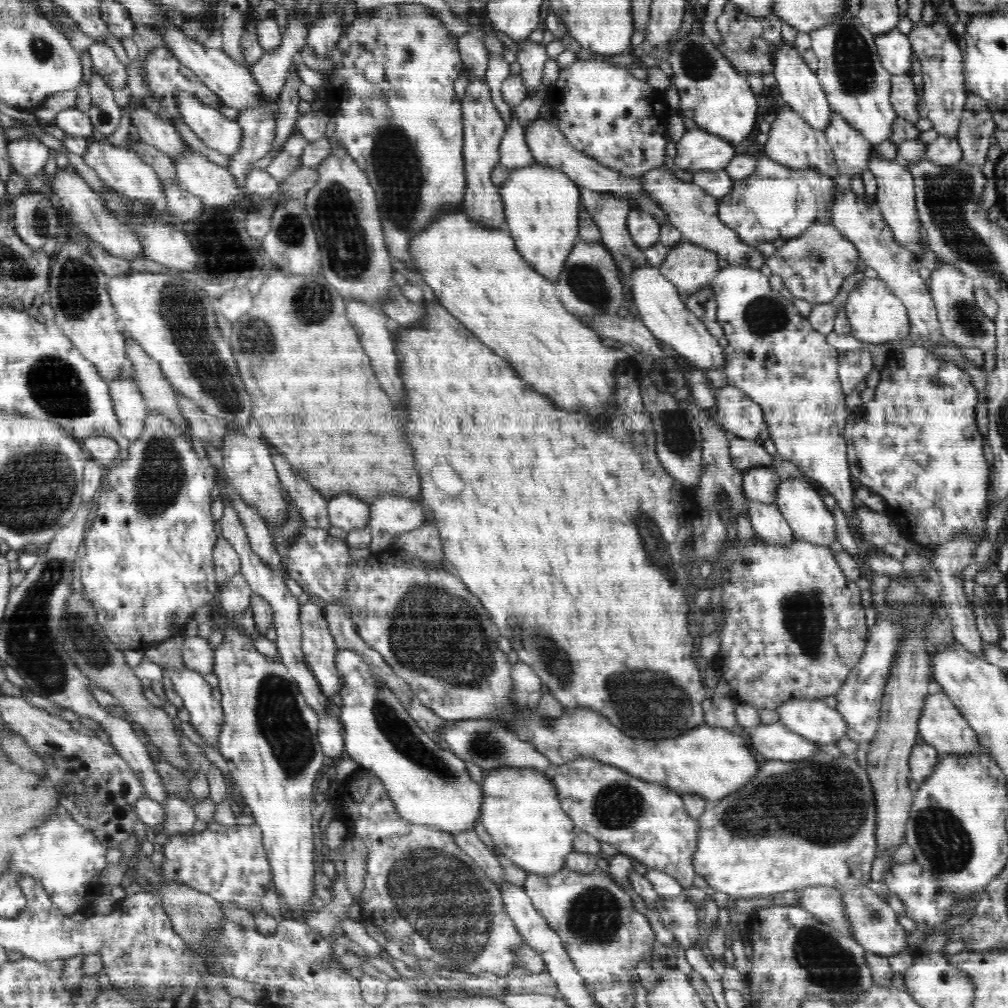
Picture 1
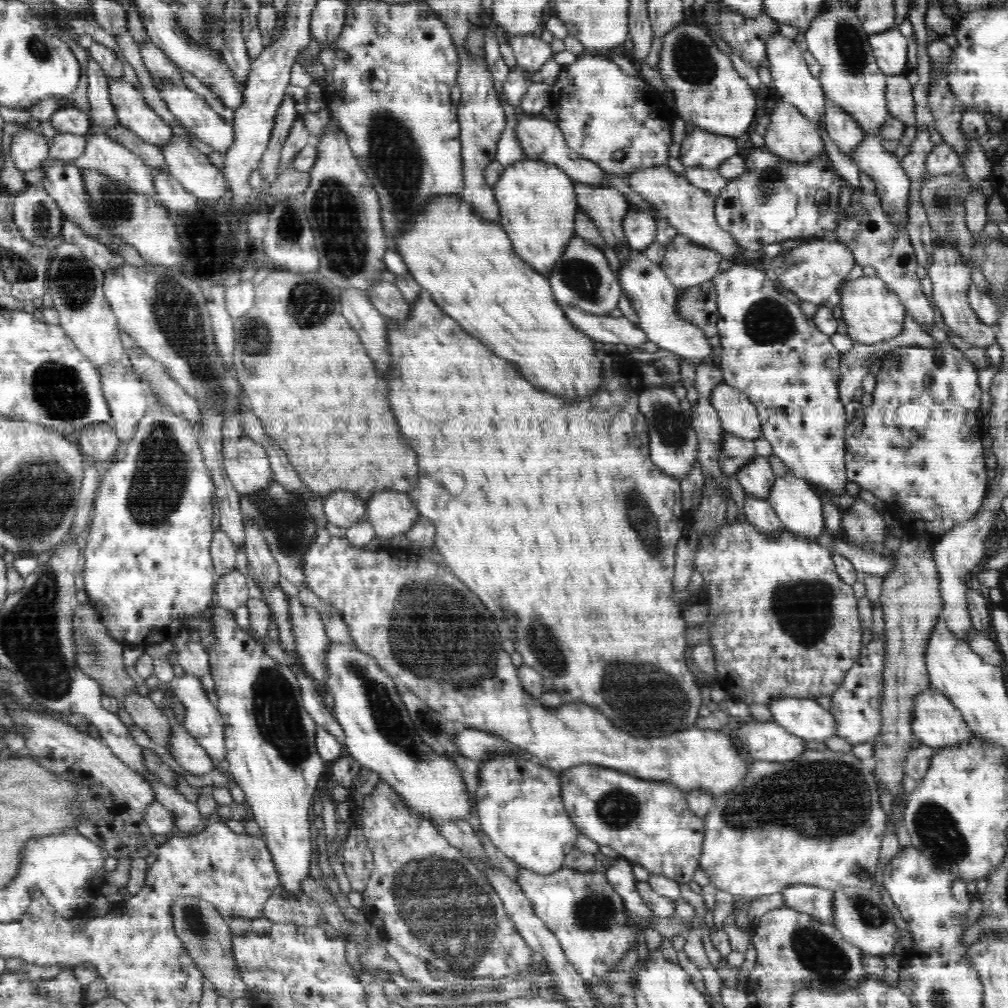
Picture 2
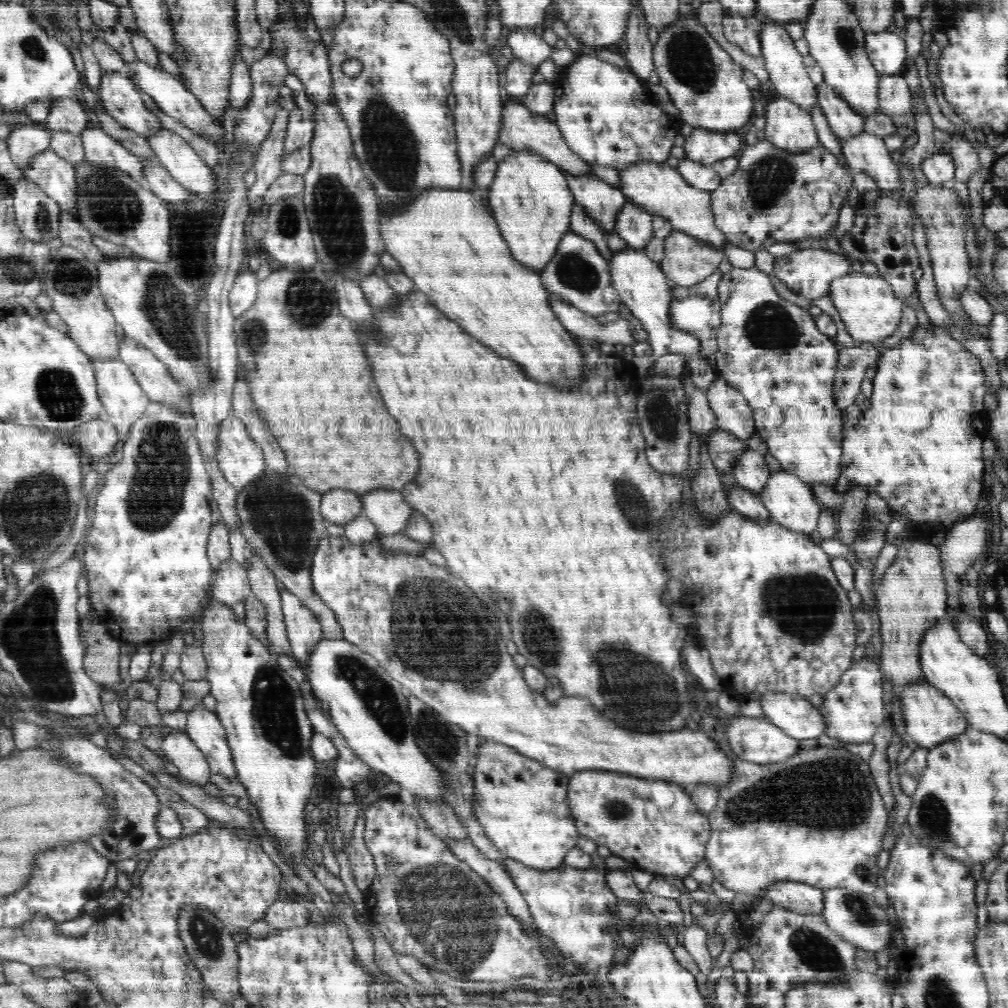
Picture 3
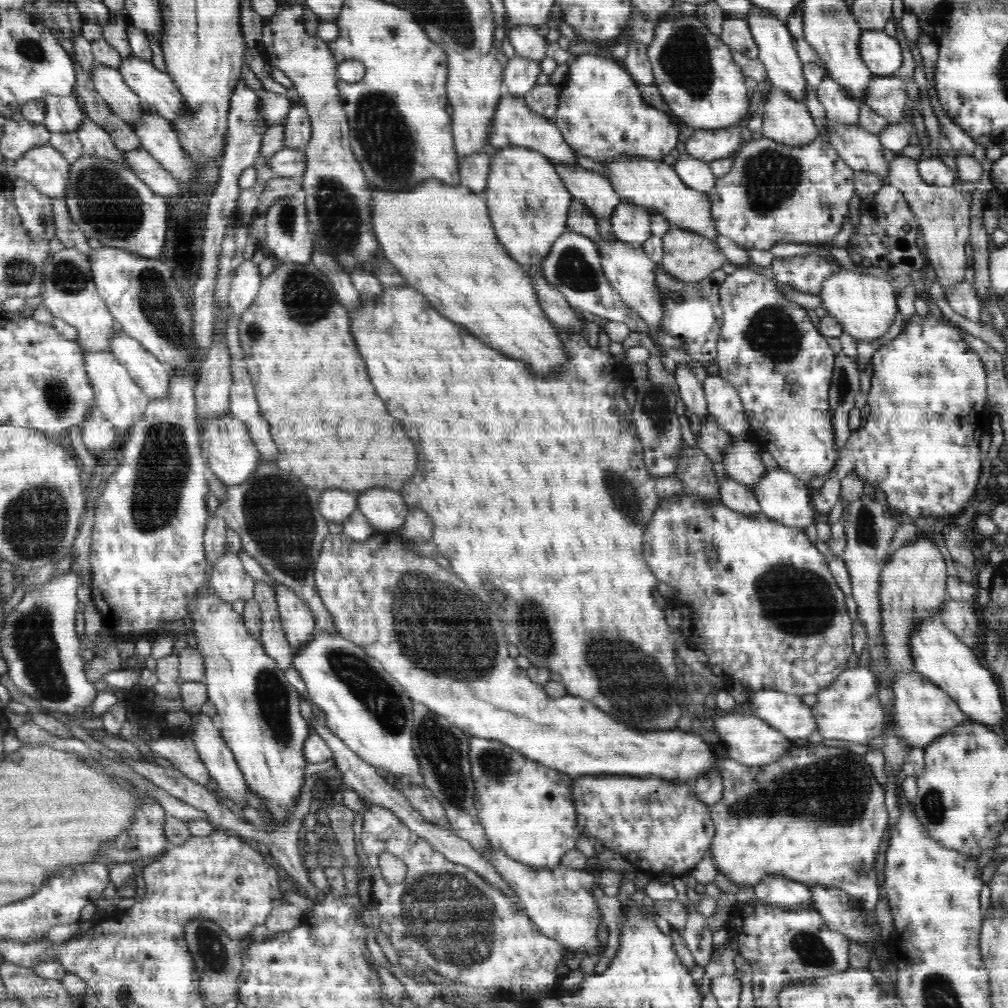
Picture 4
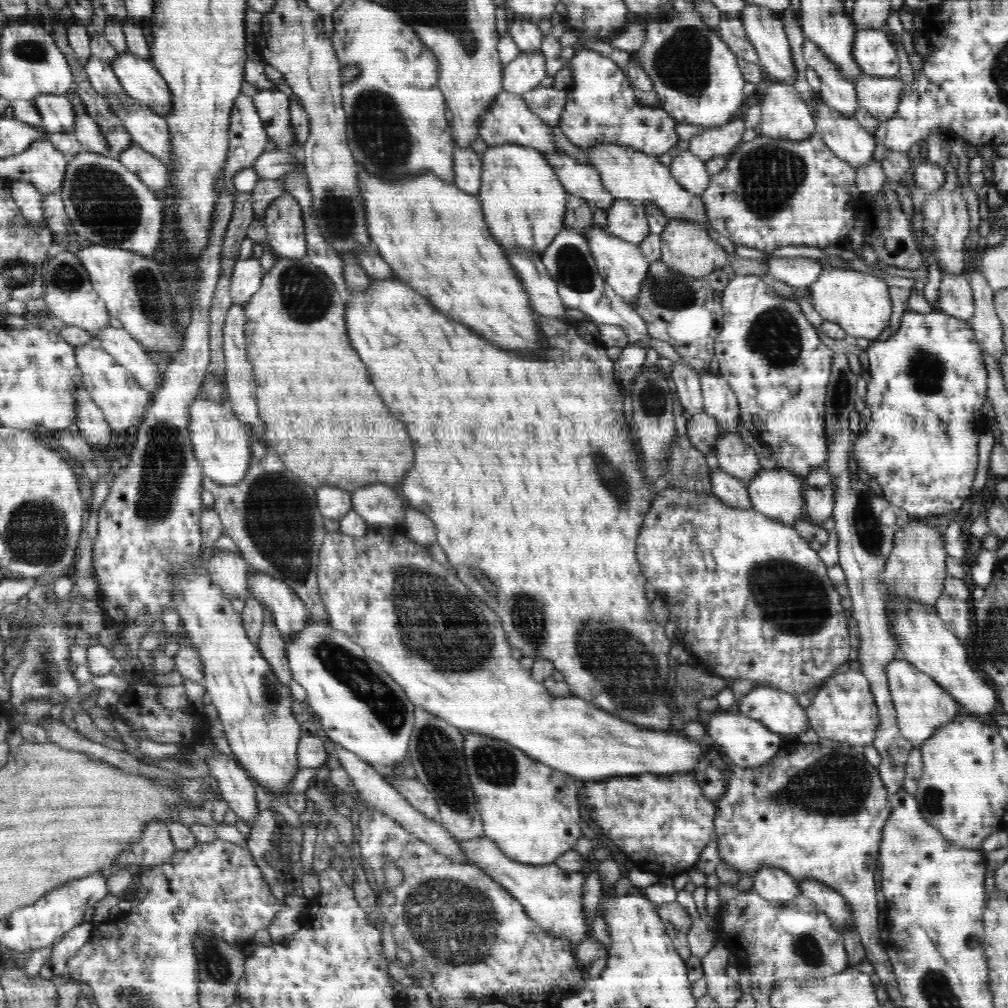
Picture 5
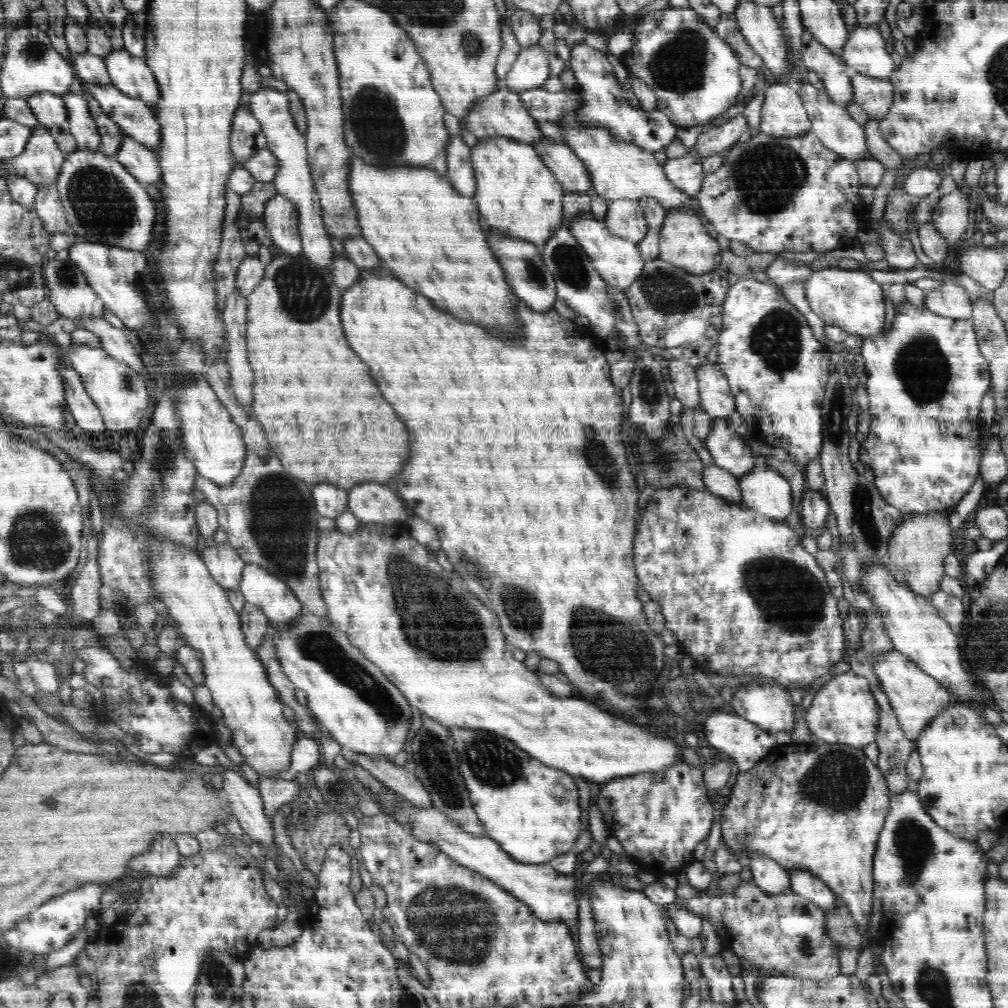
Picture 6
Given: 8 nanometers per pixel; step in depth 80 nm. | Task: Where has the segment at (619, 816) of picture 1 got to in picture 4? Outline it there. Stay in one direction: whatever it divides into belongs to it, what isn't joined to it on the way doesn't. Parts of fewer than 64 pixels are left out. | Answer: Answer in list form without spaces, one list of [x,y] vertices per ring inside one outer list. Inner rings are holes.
[[[586,774],[574,779],[572,799],[581,834],[593,843],[600,842],[604,847],[620,852],[622,857],[642,872],[664,872],[672,876],[688,873],[708,852],[715,835],[711,808],[696,796],[692,782],[669,781],[660,777]]]

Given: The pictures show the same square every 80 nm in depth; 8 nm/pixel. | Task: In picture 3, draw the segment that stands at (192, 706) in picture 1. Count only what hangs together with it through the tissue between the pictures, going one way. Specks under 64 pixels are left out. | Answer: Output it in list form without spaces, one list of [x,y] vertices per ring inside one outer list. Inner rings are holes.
[[[201,703],[188,713],[185,732],[206,757],[212,774],[237,780],[227,735],[215,712],[209,712]]]

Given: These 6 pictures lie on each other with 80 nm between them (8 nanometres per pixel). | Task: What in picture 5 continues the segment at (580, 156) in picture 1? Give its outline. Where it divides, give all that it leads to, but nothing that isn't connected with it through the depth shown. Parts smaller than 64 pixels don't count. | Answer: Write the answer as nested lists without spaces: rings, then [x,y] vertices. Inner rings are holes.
[[[503,90],[492,102],[488,112],[479,120],[479,138],[490,146],[517,144],[532,147],[541,153],[560,151],[556,148],[551,127],[528,108],[523,95]]]

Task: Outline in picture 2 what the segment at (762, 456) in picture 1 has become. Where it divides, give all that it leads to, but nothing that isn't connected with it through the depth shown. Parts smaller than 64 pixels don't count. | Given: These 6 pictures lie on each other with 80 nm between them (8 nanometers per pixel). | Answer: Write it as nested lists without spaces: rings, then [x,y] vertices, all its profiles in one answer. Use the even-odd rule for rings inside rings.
[[[724,432],[719,450],[720,471],[724,477],[735,476],[742,466],[746,466],[746,462],[756,456],[754,440]]]

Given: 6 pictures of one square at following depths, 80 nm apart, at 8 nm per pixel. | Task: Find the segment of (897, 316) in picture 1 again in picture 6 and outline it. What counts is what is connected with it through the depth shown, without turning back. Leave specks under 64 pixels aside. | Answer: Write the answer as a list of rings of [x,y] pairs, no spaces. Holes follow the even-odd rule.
[[[833,263],[820,264],[804,281],[806,300],[826,326],[838,326],[856,337],[876,336],[886,322],[882,285],[861,270],[842,270]]]

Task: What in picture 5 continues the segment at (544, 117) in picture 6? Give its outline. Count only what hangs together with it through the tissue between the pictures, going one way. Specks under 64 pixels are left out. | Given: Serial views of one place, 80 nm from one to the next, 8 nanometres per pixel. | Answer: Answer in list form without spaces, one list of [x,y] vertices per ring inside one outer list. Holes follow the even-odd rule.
[[[536,86],[523,94],[528,108],[550,126],[557,126],[570,95],[564,89]]]

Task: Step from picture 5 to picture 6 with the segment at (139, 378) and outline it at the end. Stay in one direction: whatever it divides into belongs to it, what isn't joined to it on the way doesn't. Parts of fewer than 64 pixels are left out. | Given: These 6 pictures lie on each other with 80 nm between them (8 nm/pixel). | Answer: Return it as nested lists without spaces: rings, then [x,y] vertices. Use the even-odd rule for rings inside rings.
[[[82,320],[78,322],[78,329],[88,330],[102,341],[102,348],[110,355],[118,359],[118,361],[126,363],[130,369],[134,369],[146,378],[147,373],[144,371],[144,363],[136,348],[128,339],[126,339],[126,330],[120,330],[111,326],[106,320]]]

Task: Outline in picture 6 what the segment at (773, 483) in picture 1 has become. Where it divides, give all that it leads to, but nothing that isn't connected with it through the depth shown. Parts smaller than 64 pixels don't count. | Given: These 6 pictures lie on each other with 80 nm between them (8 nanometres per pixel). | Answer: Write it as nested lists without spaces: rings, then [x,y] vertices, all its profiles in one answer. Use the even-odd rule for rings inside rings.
[[[728,418],[712,419],[705,447],[714,459],[714,465],[728,470],[736,478],[748,474],[755,464],[745,439],[732,430]]]

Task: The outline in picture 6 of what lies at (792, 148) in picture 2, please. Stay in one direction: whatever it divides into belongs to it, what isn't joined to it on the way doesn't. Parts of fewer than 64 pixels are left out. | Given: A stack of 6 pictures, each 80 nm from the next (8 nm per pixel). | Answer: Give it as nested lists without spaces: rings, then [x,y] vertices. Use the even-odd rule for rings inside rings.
[[[773,83],[765,90],[759,130],[777,137],[800,136],[811,130],[810,118],[795,87]]]

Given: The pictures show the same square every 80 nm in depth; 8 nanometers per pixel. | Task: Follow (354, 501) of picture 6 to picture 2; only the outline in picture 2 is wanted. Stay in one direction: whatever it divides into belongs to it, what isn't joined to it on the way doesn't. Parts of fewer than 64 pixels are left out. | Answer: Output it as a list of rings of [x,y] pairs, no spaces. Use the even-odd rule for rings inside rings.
[[[377,492],[365,503],[365,518],[374,527],[376,538],[380,539],[391,539],[398,534],[405,534],[420,516],[407,493]]]

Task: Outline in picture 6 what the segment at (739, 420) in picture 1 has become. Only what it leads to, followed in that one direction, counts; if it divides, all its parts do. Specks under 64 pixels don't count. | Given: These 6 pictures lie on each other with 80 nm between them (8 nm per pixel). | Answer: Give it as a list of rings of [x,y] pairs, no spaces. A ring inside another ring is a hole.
[[[710,361],[695,368],[699,384],[699,404],[712,418],[726,419],[735,410],[735,398],[732,396],[728,379],[722,373],[720,365]]]

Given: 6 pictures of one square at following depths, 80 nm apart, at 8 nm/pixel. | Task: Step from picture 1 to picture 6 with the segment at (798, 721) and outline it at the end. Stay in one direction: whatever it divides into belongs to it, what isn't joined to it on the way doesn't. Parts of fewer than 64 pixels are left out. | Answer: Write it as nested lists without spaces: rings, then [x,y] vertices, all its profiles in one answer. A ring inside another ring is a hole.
[[[741,685],[736,688],[730,706],[735,714],[772,734],[794,729],[794,704],[780,685]]]

